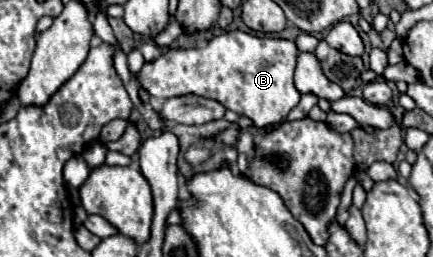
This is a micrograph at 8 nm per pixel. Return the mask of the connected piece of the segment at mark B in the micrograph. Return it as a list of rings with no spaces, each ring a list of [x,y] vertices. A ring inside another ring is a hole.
[[[223,31],[221,35],[213,37],[205,47],[195,49],[169,49],[167,53],[159,55],[153,61],[145,61],[141,71],[137,73],[137,83],[155,99],[171,99],[171,97],[185,97],[185,95],[199,95],[209,97],[213,101],[221,101],[225,109],[235,111],[243,117],[249,117],[255,127],[269,129],[277,127],[285,121],[287,113],[299,103],[299,91],[293,85],[293,71],[297,61],[297,47],[293,41],[287,39],[273,39],[273,37],[257,37],[245,31]]]

